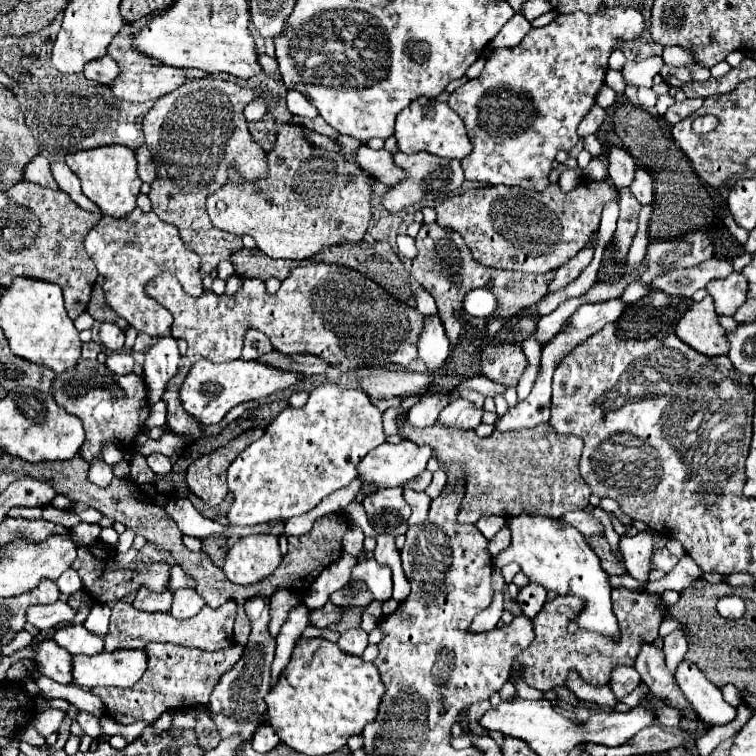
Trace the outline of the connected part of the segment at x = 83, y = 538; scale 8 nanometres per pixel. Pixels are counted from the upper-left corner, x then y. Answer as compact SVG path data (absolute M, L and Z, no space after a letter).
M80 523L70 529L70 532L78 545L89 546L94 543L102 530L99 524Z

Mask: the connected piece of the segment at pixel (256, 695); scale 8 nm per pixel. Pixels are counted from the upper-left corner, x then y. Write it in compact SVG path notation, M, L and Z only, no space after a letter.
M255 597L245 603L245 613L251 621L251 637L249 643L245 645L245 653L239 659L239 665L235 665L231 671L227 671L219 683L215 685L211 693L211 709L215 711L215 723L219 727L221 737L229 735L239 735L243 739L251 739L255 729L259 727L261 719L265 717L267 705L265 705L265 695L269 693L269 669L275 653L275 639L269 635L267 625L271 621L269 615L269 599L265 597Z

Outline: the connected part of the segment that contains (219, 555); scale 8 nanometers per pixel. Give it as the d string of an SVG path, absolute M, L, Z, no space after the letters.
M211 535L211 537L203 539L203 551L213 559L213 563L217 567L223 567L225 565L225 555L229 551L227 537L223 537L223 535Z

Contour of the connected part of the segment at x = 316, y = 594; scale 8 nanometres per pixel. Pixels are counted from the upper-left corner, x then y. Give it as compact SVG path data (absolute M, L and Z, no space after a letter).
M343 553L339 557L339 561L331 563L315 579L315 583L311 585L309 593L305 595L305 601L303 603L305 603L307 611L321 609L337 589L345 587L349 583L349 579L351 579L351 569L355 567L355 563L357 563L357 559L353 555L349 555L349 553Z

